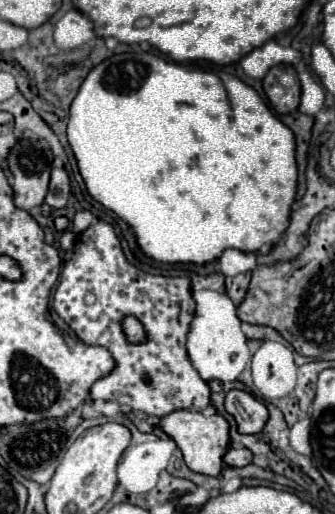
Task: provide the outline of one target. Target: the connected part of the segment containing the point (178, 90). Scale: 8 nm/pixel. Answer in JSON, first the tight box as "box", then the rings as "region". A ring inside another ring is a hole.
{"box":[68,53,296,263],"region":[[[122,53],[112,55],[98,67],[94,67],[84,83],[80,85],[78,95],[70,105],[70,121],[68,121],[68,143],[76,155],[80,175],[86,183],[88,193],[102,203],[106,209],[120,215],[136,233],[140,249],[162,263],[208,263],[222,255],[224,249],[240,249],[246,253],[260,251],[264,245],[274,245],[288,227],[290,207],[296,197],[296,159],[294,159],[294,133],[270,111],[264,99],[252,87],[242,83],[240,79],[224,73],[204,71],[204,69],[188,69],[182,63],[168,61],[164,57],[152,53]]]}

